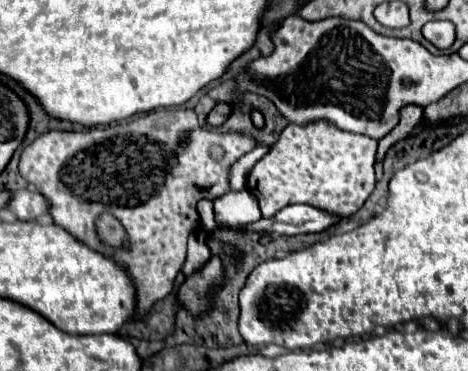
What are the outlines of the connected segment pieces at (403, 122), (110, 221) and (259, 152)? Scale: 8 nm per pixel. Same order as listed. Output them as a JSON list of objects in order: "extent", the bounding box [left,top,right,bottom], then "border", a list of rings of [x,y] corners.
[{"extent":[376,104,423,162],"border":[[[409,104],[409,106],[403,106],[401,108],[401,120],[397,124],[397,128],[393,128],[393,132],[389,132],[385,138],[379,140],[379,150],[376,153],[376,162],[383,160],[385,156],[385,150],[389,150],[389,146],[393,146],[395,142],[411,136],[415,130],[421,130],[421,124],[423,122],[423,108],[421,106],[415,106],[415,104]]]},{"extent":[97,214,127,246],"border":[[[109,214],[99,216],[99,220],[97,220],[97,232],[99,232],[101,240],[107,242],[109,246],[121,246],[127,240],[123,226],[113,216],[109,216]]]},{"extent":[229,146,271,190],"border":[[[257,146],[253,152],[245,154],[243,160],[239,160],[239,164],[235,164],[231,168],[231,176],[229,176],[229,182],[231,182],[231,188],[233,190],[241,190],[245,188],[245,180],[247,180],[247,174],[249,170],[253,168],[253,164],[265,156],[265,152],[269,152],[271,146]]]}]

